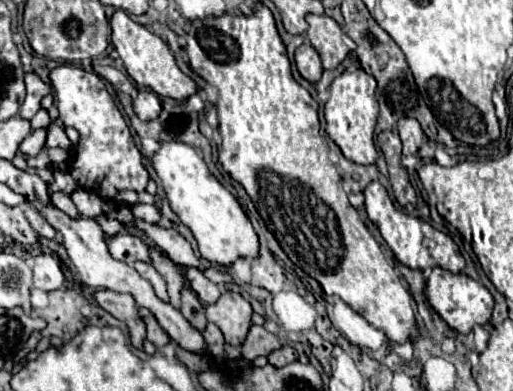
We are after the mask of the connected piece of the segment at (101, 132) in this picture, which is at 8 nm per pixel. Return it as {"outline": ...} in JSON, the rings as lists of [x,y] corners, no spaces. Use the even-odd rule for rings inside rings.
{"outline":[[[56,66],[50,72],[50,84],[54,88],[54,100],[60,112],[60,120],[66,126],[74,126],[80,134],[78,144],[72,148],[70,162],[70,174],[76,178],[76,182],[84,190],[112,202],[122,190],[144,192],[150,176],[144,168],[142,154],[102,78],[76,66]]]}

